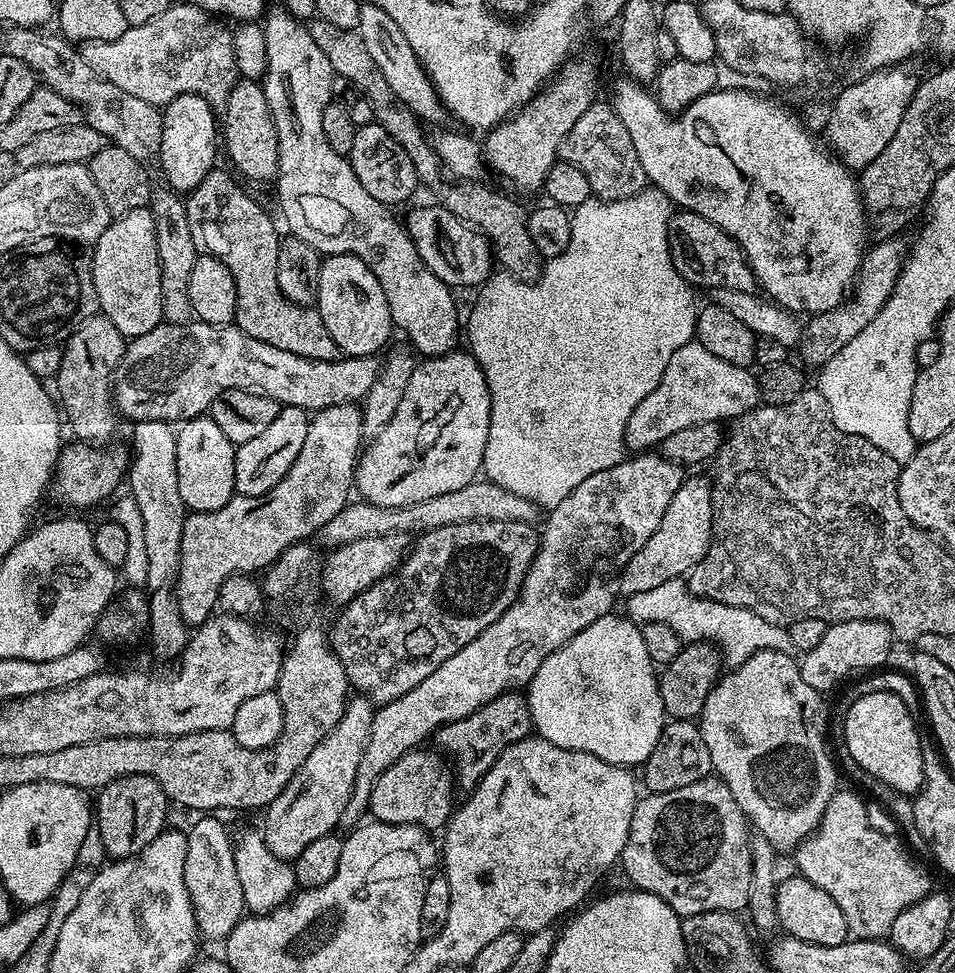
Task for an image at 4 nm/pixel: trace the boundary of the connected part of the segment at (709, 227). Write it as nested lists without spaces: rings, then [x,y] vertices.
[[[673,211],[672,221],[668,223],[668,252],[672,255],[673,269],[689,286],[695,286],[697,289],[757,291],[756,275],[748,265],[748,259],[738,242],[714,222],[702,218],[702,214]]]

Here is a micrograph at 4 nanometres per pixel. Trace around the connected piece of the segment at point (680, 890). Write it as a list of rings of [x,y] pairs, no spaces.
[[[709,778],[682,786],[682,790],[653,792],[645,797],[630,818],[630,834],[619,859],[632,883],[629,885],[662,898],[681,918],[703,912],[743,913],[752,893],[750,824],[727,784],[719,778]]]

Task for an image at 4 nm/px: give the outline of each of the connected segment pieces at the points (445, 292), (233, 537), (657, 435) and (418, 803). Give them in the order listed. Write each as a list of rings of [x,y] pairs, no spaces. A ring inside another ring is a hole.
[[[272,6],[267,9],[266,15],[262,20],[262,27],[266,34],[266,70],[262,77],[264,85],[264,93],[266,94],[266,102],[270,106],[270,114],[274,118],[274,130],[278,134],[278,170],[276,171],[276,178],[274,187],[276,187],[276,196],[280,199],[280,212],[284,215],[284,220],[288,223],[287,231],[293,236],[302,238],[302,242],[306,242],[310,246],[314,246],[316,251],[323,254],[325,257],[330,256],[356,256],[362,262],[366,262],[368,269],[374,274],[374,278],[378,278],[378,286],[382,286],[382,294],[386,294],[386,302],[390,306],[390,314],[392,315],[392,323],[397,329],[400,328],[408,335],[407,343],[421,357],[431,358],[433,356],[444,356],[447,352],[453,351],[457,347],[456,339],[461,339],[462,336],[462,316],[456,313],[456,300],[453,289],[448,285],[443,284],[438,277],[432,273],[429,268],[422,262],[422,258],[418,254],[418,250],[414,246],[414,242],[408,237],[407,227],[403,223],[400,224],[392,217],[393,209],[387,204],[378,202],[378,198],[370,198],[370,194],[364,187],[362,182],[358,182],[358,174],[354,174],[352,163],[347,156],[338,154],[338,150],[333,150],[330,147],[330,142],[326,142],[326,134],[322,134],[322,110],[326,110],[326,106],[333,103],[334,97],[332,95],[332,77],[334,75],[332,67],[330,66],[330,58],[326,58],[326,54],[322,54],[318,42],[314,42],[314,38],[308,33],[307,27],[301,21],[295,20],[290,13],[279,6]]]
[[[356,404],[324,408],[309,419],[306,442],[302,442],[302,454],[294,458],[294,466],[290,466],[286,478],[282,478],[274,490],[261,496],[236,494],[230,502],[226,502],[226,506],[222,506],[222,510],[185,515],[180,568],[176,571],[174,585],[178,610],[185,624],[199,626],[217,611],[222,582],[237,574],[256,574],[256,571],[259,573],[268,569],[289,546],[313,537],[318,529],[330,522],[330,518],[334,518],[334,514],[338,514],[338,510],[348,505],[351,497],[348,495],[354,492],[356,465],[362,455],[360,440],[364,439],[362,414]]]
[[[693,342],[682,346],[670,357],[670,363],[666,366],[666,374],[662,374],[662,382],[634,406],[634,414],[630,414],[630,422],[626,424],[624,443],[632,450],[652,450],[660,446],[666,438],[678,431],[679,428],[694,426],[696,423],[705,423],[713,418],[719,418],[724,422],[731,422],[738,416],[744,416],[750,410],[754,410],[761,403],[759,382],[755,375],[746,368],[739,368],[730,362],[722,362],[706,350],[699,342]]]
[[[424,751],[407,752],[380,775],[378,782],[374,782],[368,803],[368,812],[373,821],[382,824],[417,824],[425,830],[440,830],[451,820],[454,780],[449,765],[439,751]]]

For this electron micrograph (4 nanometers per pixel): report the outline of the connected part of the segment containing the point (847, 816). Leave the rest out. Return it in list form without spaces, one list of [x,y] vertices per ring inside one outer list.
[[[837,791],[828,803],[822,822],[811,836],[794,849],[796,856],[795,871],[804,876],[814,886],[822,886],[834,902],[842,910],[846,918],[849,933],[857,940],[883,940],[891,937],[894,918],[906,910],[906,906],[914,906],[922,898],[933,891],[932,876],[895,840],[884,832],[879,832],[868,817],[868,808],[852,792]]]

